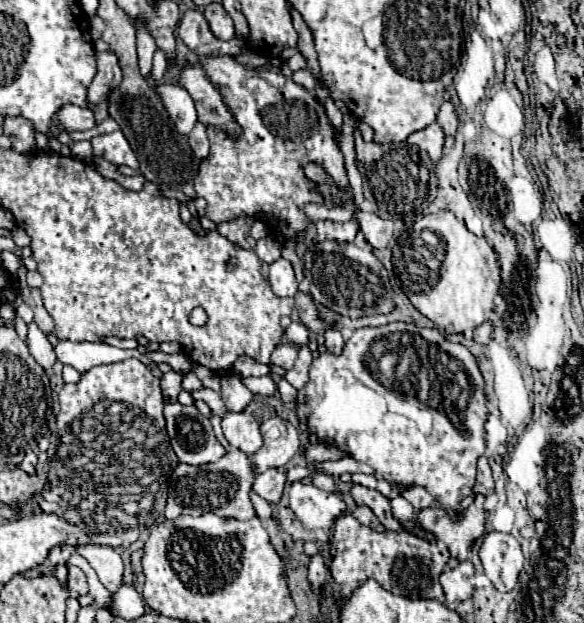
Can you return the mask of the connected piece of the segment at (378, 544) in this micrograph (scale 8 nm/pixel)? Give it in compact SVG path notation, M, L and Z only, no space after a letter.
M345 513L337 519L333 529L335 555L329 563L329 571L333 579L341 585L341 597L349 599L351 593L361 587L367 579L375 579L383 589L393 595L409 597L409 599L441 599L443 587L439 583L439 575L447 567L449 549L437 541L423 541L407 531L385 531L377 533L371 527L361 525L353 515Z

